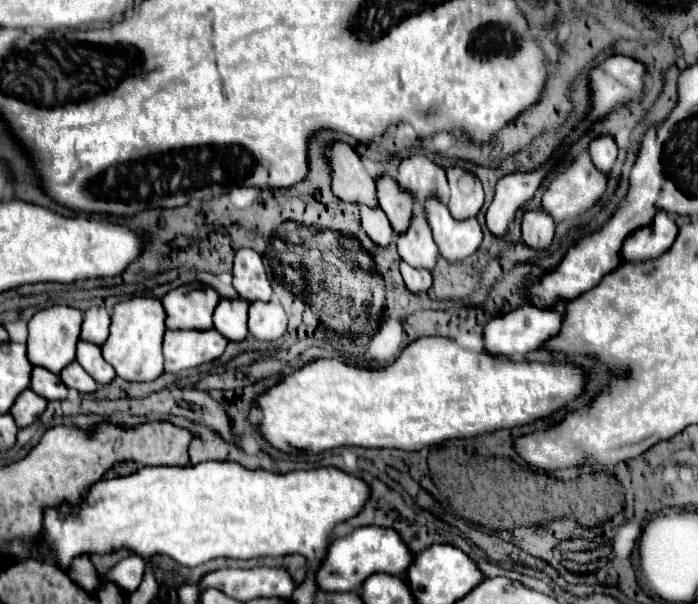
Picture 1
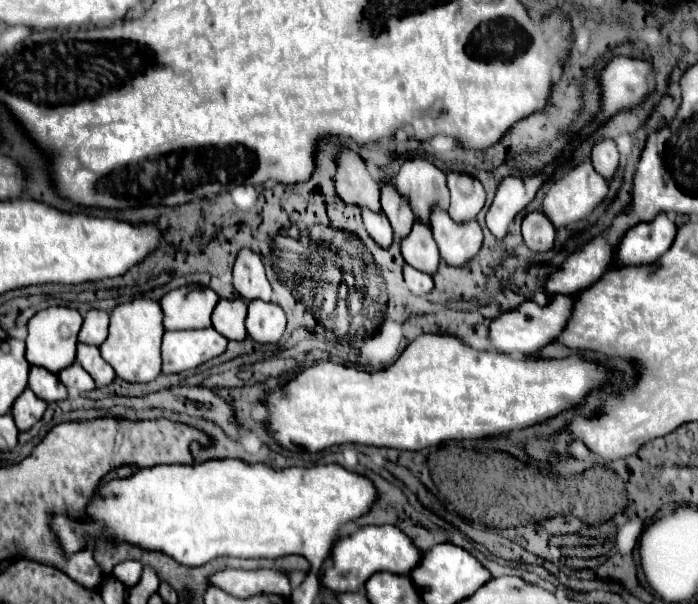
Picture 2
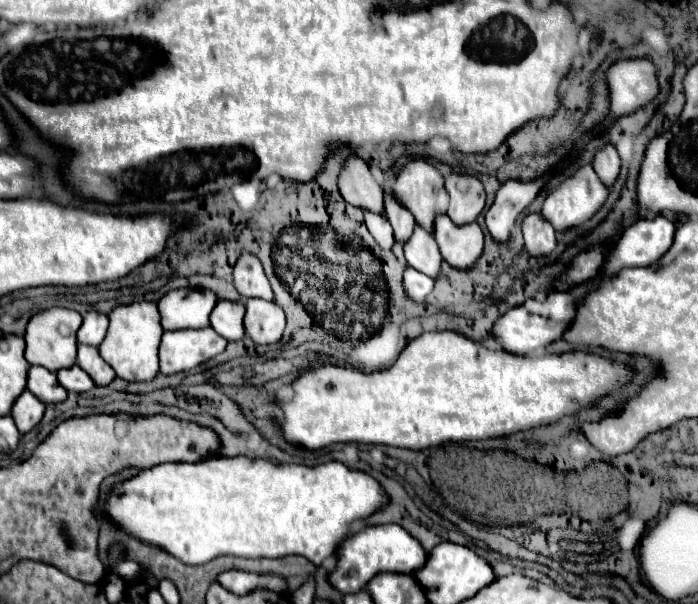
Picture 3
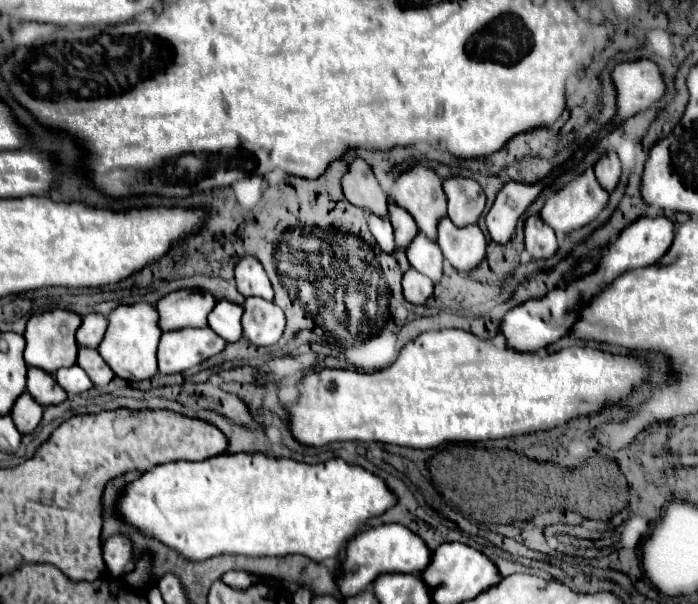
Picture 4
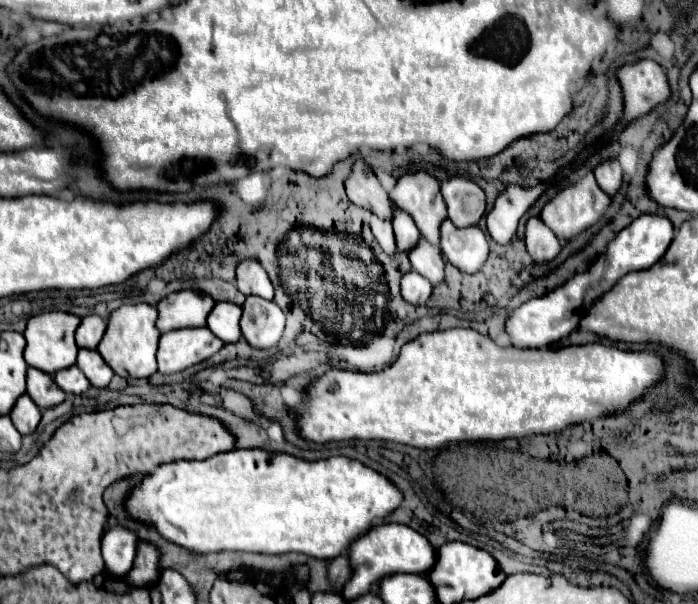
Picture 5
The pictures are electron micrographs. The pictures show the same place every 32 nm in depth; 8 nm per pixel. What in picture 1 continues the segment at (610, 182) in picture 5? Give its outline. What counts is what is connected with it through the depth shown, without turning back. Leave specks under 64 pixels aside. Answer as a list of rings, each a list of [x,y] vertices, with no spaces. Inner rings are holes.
[[[602,136],[602,138],[594,140],[590,144],[590,158],[596,164],[596,168],[600,168],[600,172],[606,172],[606,176],[608,176],[618,158],[616,142],[610,136]]]

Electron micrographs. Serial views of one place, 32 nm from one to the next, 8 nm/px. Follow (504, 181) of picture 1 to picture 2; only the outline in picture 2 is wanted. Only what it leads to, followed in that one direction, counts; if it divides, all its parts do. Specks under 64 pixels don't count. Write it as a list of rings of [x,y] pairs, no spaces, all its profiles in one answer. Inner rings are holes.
[[[508,176],[498,186],[496,198],[486,214],[486,226],[498,240],[508,236],[510,224],[514,222],[516,214],[522,212],[536,196],[536,192],[526,192],[524,180],[526,178]]]

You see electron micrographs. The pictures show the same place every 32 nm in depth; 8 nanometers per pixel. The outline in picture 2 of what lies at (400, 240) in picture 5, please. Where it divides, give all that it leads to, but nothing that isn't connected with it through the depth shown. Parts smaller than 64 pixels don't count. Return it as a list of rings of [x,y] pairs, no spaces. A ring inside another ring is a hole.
[[[384,184],[380,188],[382,192],[382,212],[388,216],[392,228],[394,228],[394,238],[400,242],[404,240],[404,236],[408,236],[408,232],[412,230],[412,224],[414,224],[414,214],[408,206],[408,202],[394,190],[394,186],[390,184]]]

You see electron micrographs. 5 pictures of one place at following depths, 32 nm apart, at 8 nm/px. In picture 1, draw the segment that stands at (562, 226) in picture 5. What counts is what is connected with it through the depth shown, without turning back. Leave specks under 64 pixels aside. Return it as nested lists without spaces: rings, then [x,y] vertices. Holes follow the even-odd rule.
[[[588,152],[580,154],[566,172],[562,172],[558,178],[554,178],[548,186],[548,190],[544,192],[542,198],[542,208],[550,212],[550,216],[554,218],[554,222],[564,222],[564,220],[572,220],[582,216],[586,210],[590,210],[606,192],[606,178],[602,172],[598,172],[588,156]]]

